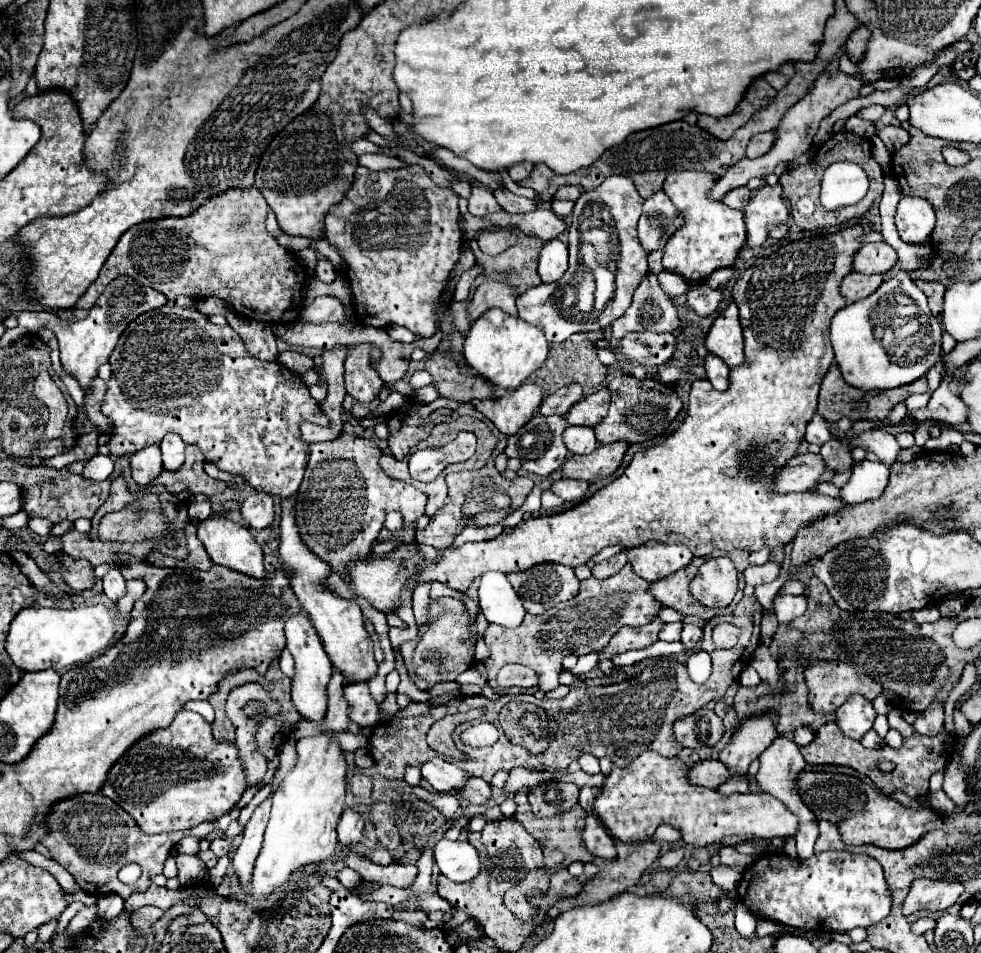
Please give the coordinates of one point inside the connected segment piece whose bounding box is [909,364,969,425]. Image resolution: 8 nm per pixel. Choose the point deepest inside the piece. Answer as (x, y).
(946, 406)

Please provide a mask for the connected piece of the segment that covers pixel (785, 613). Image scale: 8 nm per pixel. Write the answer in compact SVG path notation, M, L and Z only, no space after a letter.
M777 595L773 607L779 623L791 623L795 617L805 613L807 599L803 595Z

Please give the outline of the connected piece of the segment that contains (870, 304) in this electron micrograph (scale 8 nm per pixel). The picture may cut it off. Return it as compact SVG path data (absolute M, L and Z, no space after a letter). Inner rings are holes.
M901 265L893 279L883 281L869 297L845 305L831 321L835 361L841 365L843 379L853 387L867 391L911 383L925 375L941 353L941 325L931 315L923 291L905 273Z

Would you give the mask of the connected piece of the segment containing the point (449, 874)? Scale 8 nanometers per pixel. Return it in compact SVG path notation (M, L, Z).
M441 839L435 845L435 863L439 871L451 881L469 881L481 869L479 855L469 841Z

